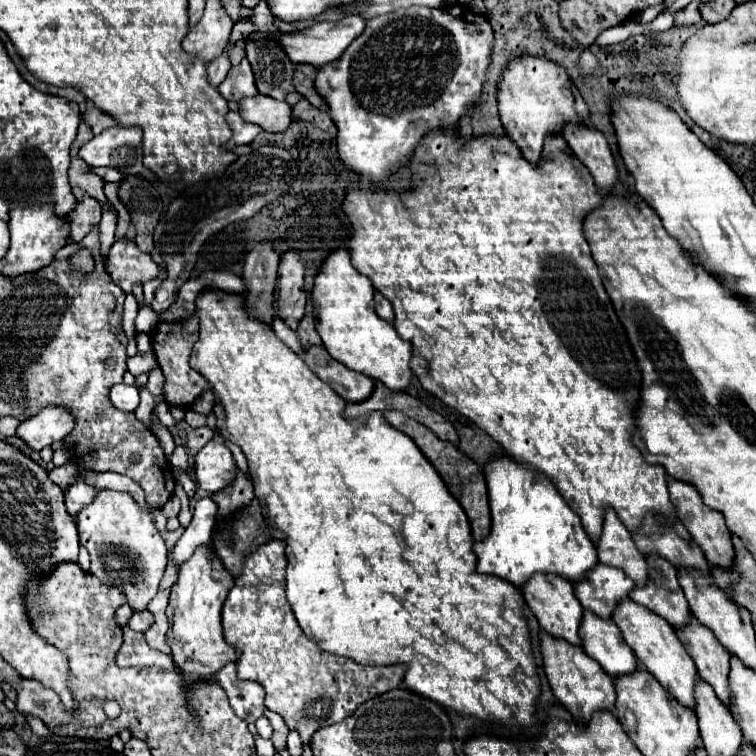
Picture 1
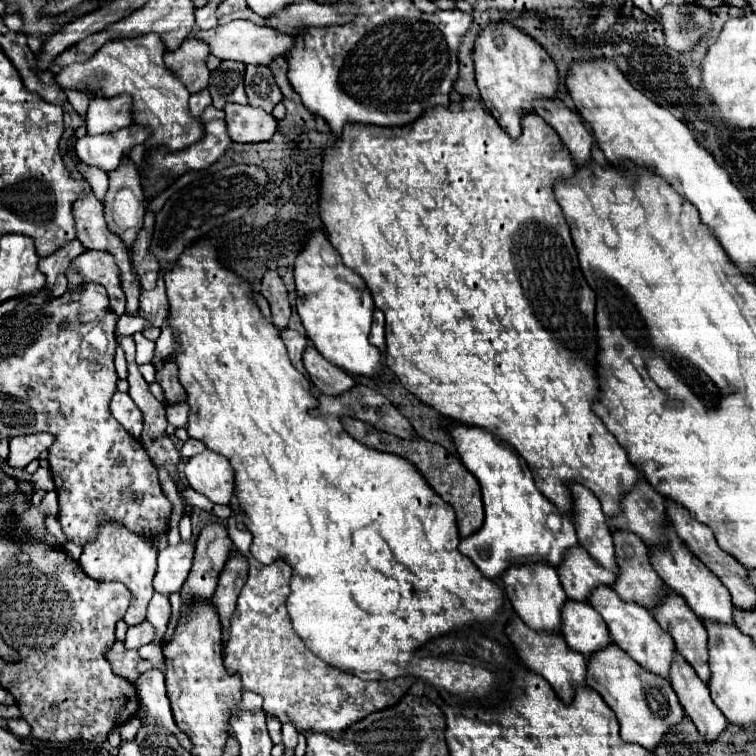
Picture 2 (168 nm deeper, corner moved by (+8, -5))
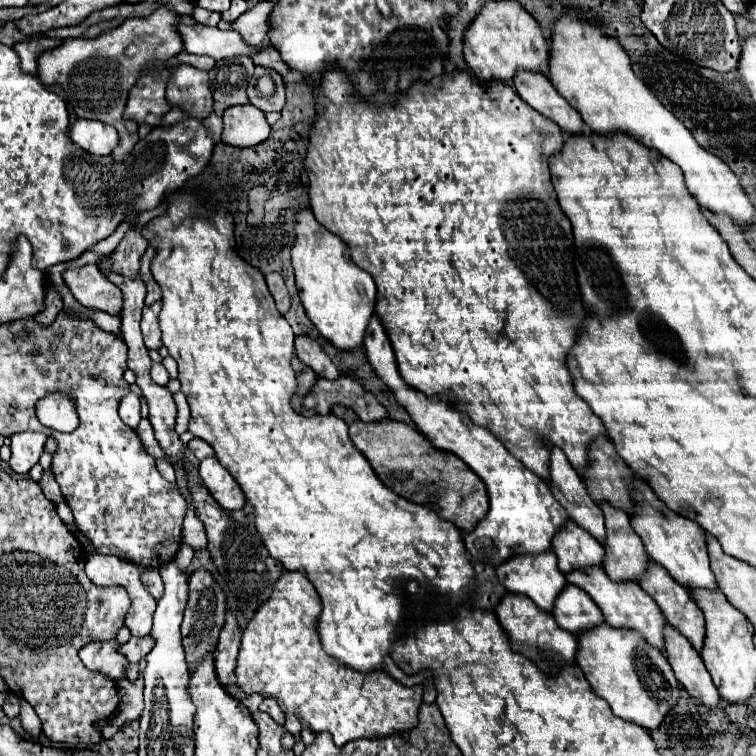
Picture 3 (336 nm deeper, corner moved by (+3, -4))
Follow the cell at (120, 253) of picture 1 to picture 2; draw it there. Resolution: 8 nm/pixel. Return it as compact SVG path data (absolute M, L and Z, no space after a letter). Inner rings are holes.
M86 251L70 263L66 269L68 289L82 289L82 285L98 283L104 285L110 299L110 309L120 317L126 307L126 297L118 279L114 257L102 251Z

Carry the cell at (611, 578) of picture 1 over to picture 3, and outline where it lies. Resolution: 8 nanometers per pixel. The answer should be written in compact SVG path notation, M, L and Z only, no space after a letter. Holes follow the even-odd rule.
M573 520L565 526L567 532L561 532L555 538L553 552L559 560L559 570L563 574L569 574L573 570L583 570L591 566L603 566L605 564L605 548L589 534L583 532Z

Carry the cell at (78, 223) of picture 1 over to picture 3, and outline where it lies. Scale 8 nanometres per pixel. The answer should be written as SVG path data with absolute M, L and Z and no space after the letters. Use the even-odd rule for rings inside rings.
M49 286L47 298L45 298L45 308L37 314L37 320L41 324L51 324L51 320L55 320L55 316L59 314L61 308L63 308L63 298L61 298L59 290L55 286Z

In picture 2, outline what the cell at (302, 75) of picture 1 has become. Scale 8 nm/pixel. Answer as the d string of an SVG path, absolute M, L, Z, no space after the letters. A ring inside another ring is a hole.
M278 57L278 61L272 61L268 67L270 67L270 71L274 73L274 79L276 79L282 95L284 95L284 97L292 97L292 95L294 95L294 89L290 87L288 77L286 77L286 73L288 73L288 63L286 63L286 59L284 59L284 57Z

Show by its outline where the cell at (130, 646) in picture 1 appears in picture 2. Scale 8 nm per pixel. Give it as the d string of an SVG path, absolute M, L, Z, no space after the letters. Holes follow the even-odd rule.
M116 641L108 651L106 651L106 659L112 665L112 671L124 679L128 679L130 683L134 683L138 679L138 671L136 671L136 663L142 661L138 651L134 649L126 649L122 641Z

